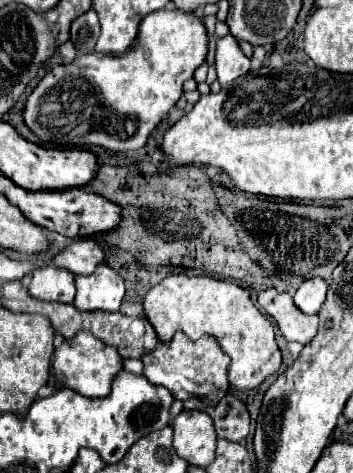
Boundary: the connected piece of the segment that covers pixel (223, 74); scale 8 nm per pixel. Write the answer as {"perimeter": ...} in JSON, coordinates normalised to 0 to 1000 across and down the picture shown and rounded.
{"perimeter":[[[643,74],[615,87],[615,167],[637,184],[705,150],[705,121],[683,108],[671,82]]]}

